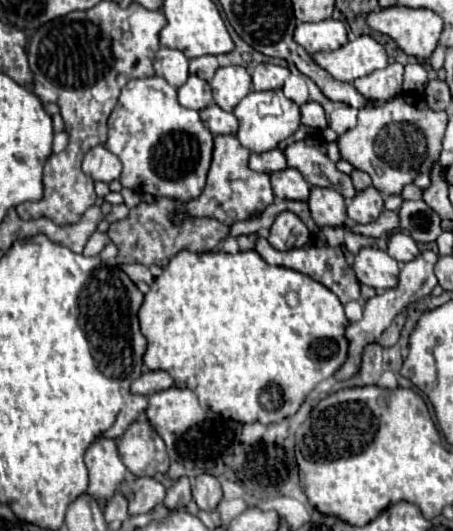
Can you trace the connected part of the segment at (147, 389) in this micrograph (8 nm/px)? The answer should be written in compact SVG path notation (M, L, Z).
M156 370L156 372L146 372L140 378L136 378L132 382L132 392L142 394L142 396L150 396L160 390L168 390L172 386L174 386L174 380L170 378L170 374L164 370Z

